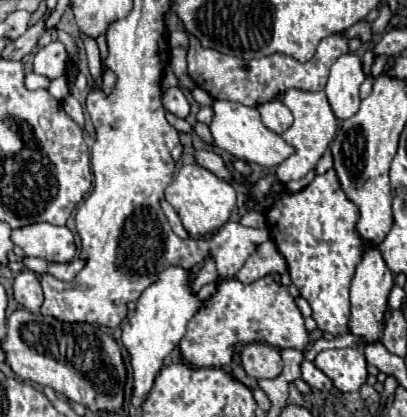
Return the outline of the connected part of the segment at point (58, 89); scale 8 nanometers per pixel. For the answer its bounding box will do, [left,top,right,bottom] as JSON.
[47,77,69,101]

